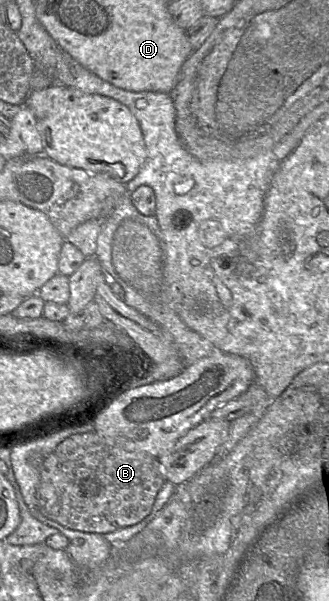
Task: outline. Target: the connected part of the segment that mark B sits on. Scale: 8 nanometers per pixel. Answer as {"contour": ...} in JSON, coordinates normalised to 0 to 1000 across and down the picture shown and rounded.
{"contour":[[[264,719],[201,729],[137,760],[112,830],[128,855],[191,877],[322,889],[435,865],[498,804],[477,762],[331,740],[292,719]]]}

